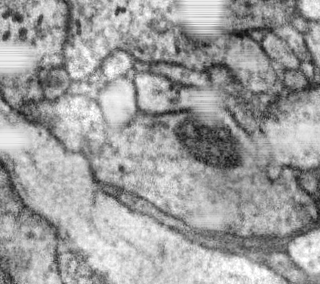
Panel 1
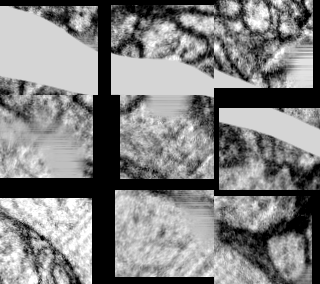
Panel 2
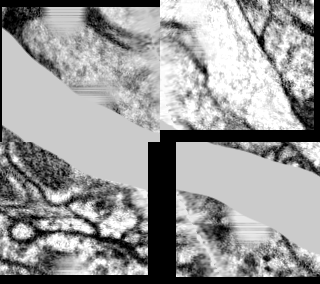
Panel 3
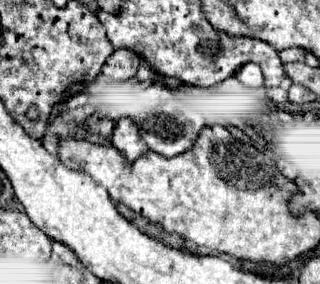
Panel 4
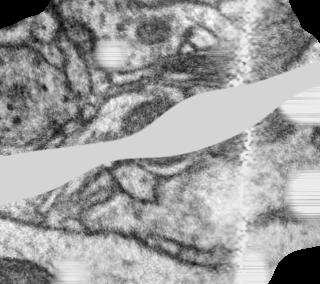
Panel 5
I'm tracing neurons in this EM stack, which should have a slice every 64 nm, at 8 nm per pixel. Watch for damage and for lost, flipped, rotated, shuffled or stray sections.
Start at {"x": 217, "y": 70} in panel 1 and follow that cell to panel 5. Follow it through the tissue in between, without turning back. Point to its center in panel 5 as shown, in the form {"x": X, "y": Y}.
{"x": 204, "y": 39}

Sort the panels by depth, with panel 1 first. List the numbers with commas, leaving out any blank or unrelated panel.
1, 2, 3, 4, 5

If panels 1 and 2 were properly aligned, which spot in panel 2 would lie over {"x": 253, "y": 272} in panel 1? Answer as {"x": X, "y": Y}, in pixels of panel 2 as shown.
{"x": 234, "y": 260}

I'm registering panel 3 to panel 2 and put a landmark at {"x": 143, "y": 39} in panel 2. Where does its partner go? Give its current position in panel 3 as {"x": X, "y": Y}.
{"x": 130, "y": 227}

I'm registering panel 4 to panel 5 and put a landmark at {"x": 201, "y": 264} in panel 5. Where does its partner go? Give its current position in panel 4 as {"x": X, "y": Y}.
{"x": 150, "y": 246}

